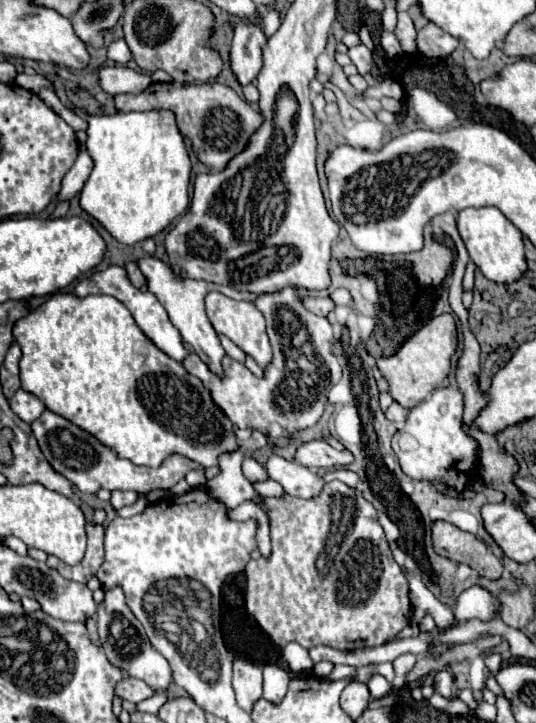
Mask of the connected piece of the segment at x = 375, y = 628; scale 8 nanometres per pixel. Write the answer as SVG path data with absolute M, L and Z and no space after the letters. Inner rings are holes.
M330 481L326 483L324 491L314 497L314 499L300 499L300 497L292 497L292 495L284 495L280 499L276 497L266 497L264 499L266 507L268 507L268 515L272 521L272 555L270 559L258 559L258 561L250 561L246 565L246 579L248 579L248 589L246 589L246 609L248 613L256 619L256 623L272 637L272 641L278 647L284 647L290 641L300 643L302 647L310 649L314 645L328 645L334 649L362 649L362 647L376 647L376 645L384 645L386 641L390 641L398 631L402 631L408 621L410 621L410 597L408 597L408 581L400 569L400 565L394 561L394 555L390 551L390 547L386 545L386 535L384 529L378 523L376 517L376 509L372 503L368 503L364 497L356 495L350 487L346 487L340 481Z

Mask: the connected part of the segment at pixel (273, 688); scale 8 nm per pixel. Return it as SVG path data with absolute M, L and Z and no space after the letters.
M264 665L263 673L263 698L270 703L280 703L288 691L290 677L278 665Z

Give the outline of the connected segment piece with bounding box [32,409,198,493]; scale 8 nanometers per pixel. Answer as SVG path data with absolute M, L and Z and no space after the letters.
M44 411L40 415L40 419L36 419L32 423L32 431L38 439L38 445L46 457L46 461L66 479L70 479L70 483L74 483L82 493L96 493L100 489L108 489L108 491L138 491L138 493L146 493L152 489L172 489L180 479L184 479L184 475L198 467L198 463L180 457L180 455L172 455L168 457L158 469L152 467L138 467L134 463L130 463L128 459L118 459L116 453L108 447L104 447L102 443L98 443L90 433L86 433L84 429L76 427L74 423L70 423L68 419L52 413L52 411Z

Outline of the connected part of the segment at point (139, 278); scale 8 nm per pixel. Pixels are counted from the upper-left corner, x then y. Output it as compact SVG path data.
M126 263L126 271L128 271L130 281L132 281L136 287L140 287L140 289L146 287L146 279L144 279L142 271L136 267L136 263Z

